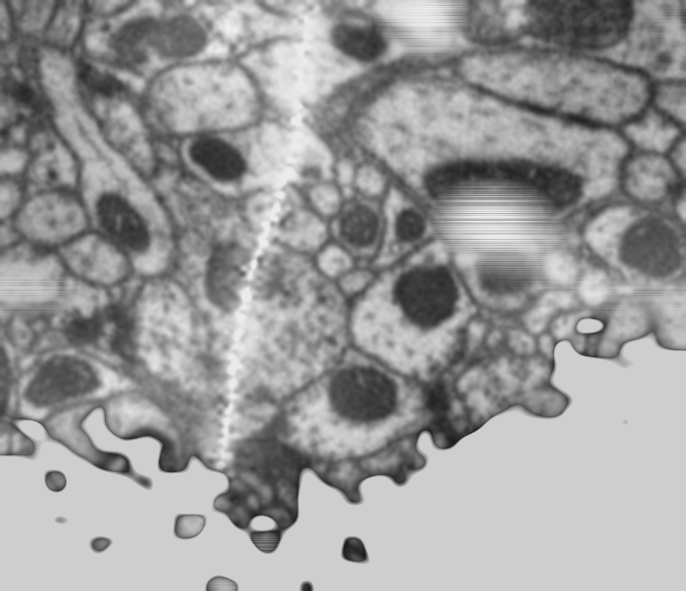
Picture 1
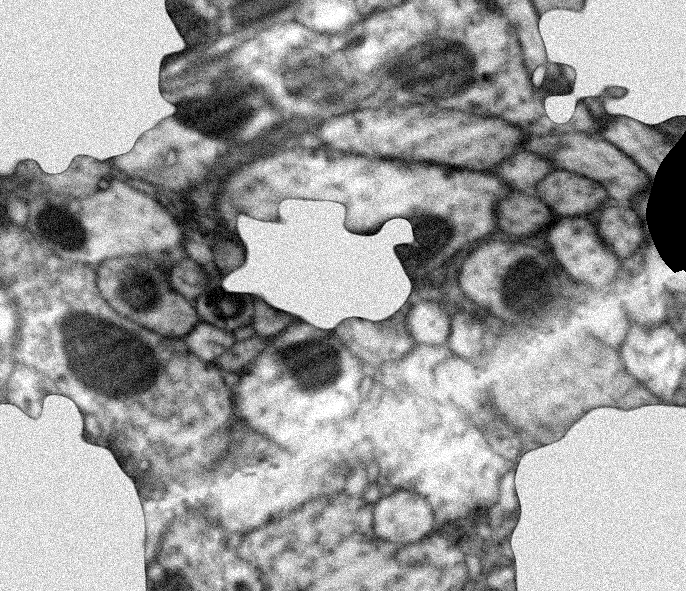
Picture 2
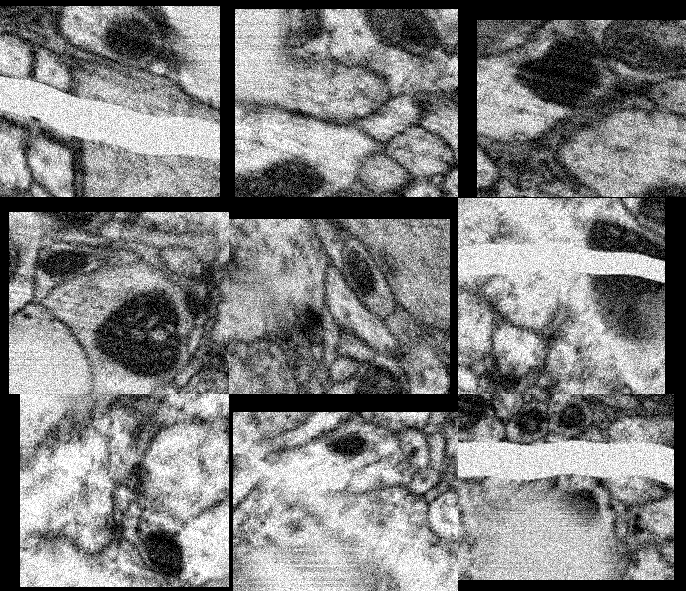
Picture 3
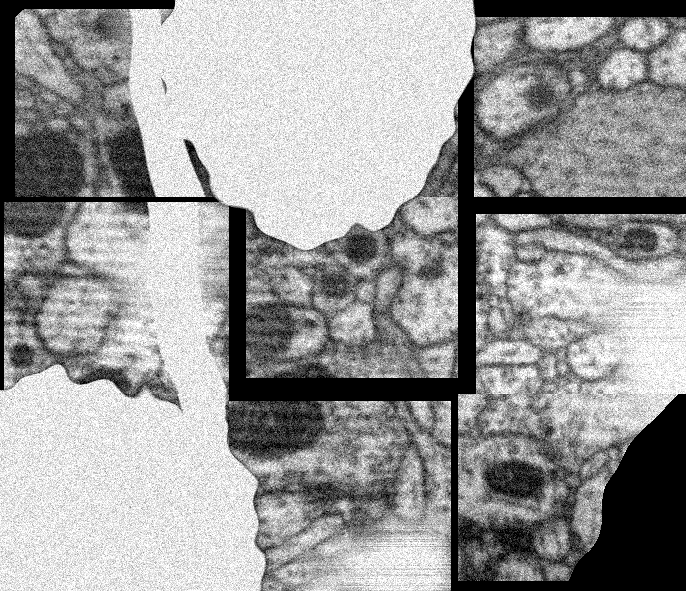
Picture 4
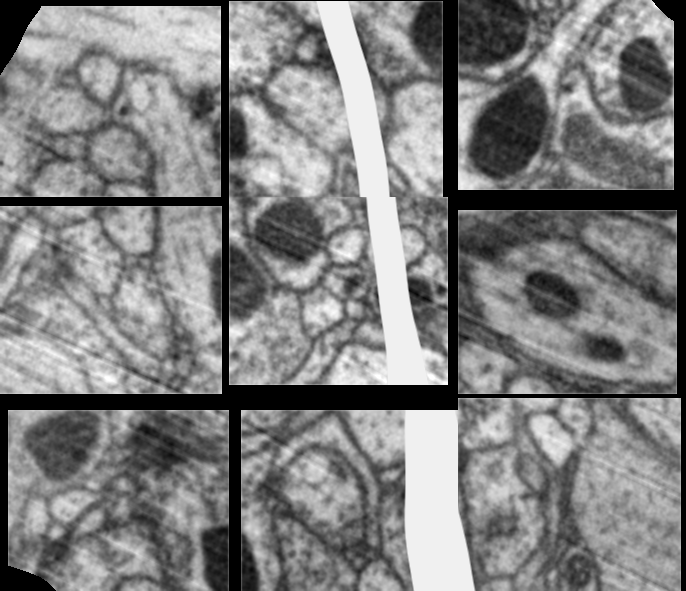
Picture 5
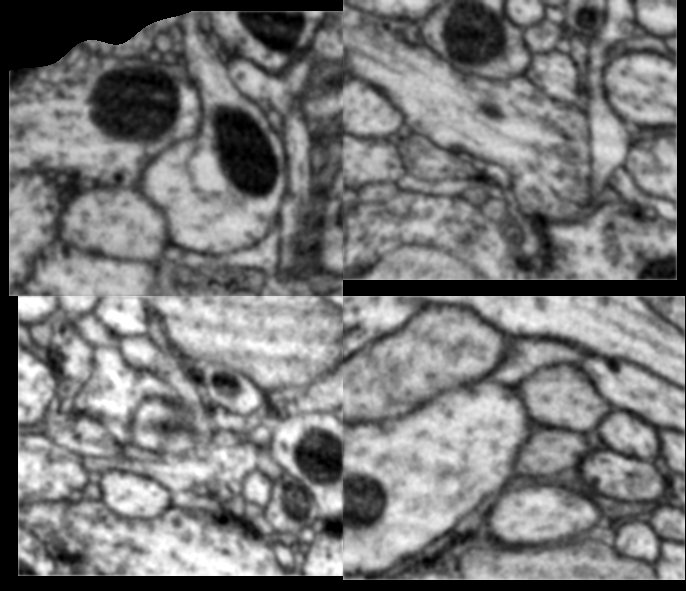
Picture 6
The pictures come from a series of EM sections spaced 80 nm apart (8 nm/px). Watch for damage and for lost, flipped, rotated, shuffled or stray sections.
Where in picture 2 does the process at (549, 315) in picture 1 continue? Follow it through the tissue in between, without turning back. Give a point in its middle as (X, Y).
(417, 374)

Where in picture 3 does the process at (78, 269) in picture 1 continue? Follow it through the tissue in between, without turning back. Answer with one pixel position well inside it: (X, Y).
(524, 298)

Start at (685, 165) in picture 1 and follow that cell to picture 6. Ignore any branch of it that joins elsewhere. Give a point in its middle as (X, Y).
(565, 397)

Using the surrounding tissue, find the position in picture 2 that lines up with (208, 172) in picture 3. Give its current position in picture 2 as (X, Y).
(598, 384)

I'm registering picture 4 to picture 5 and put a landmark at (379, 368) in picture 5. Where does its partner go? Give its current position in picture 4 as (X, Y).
(424, 279)

